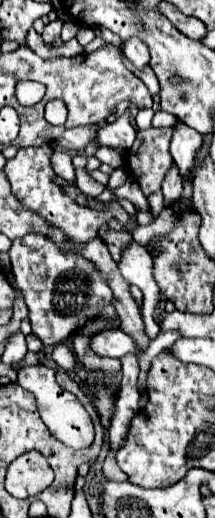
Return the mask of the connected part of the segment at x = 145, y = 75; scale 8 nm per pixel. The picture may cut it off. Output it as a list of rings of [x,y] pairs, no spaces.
[[[125,56],[123,57],[123,63],[129,68],[129,70],[131,70],[131,72],[143,81],[152,95],[159,93],[159,81],[150,66],[147,66],[147,68],[144,68],[143,70],[137,70],[137,68],[133,67]]]

